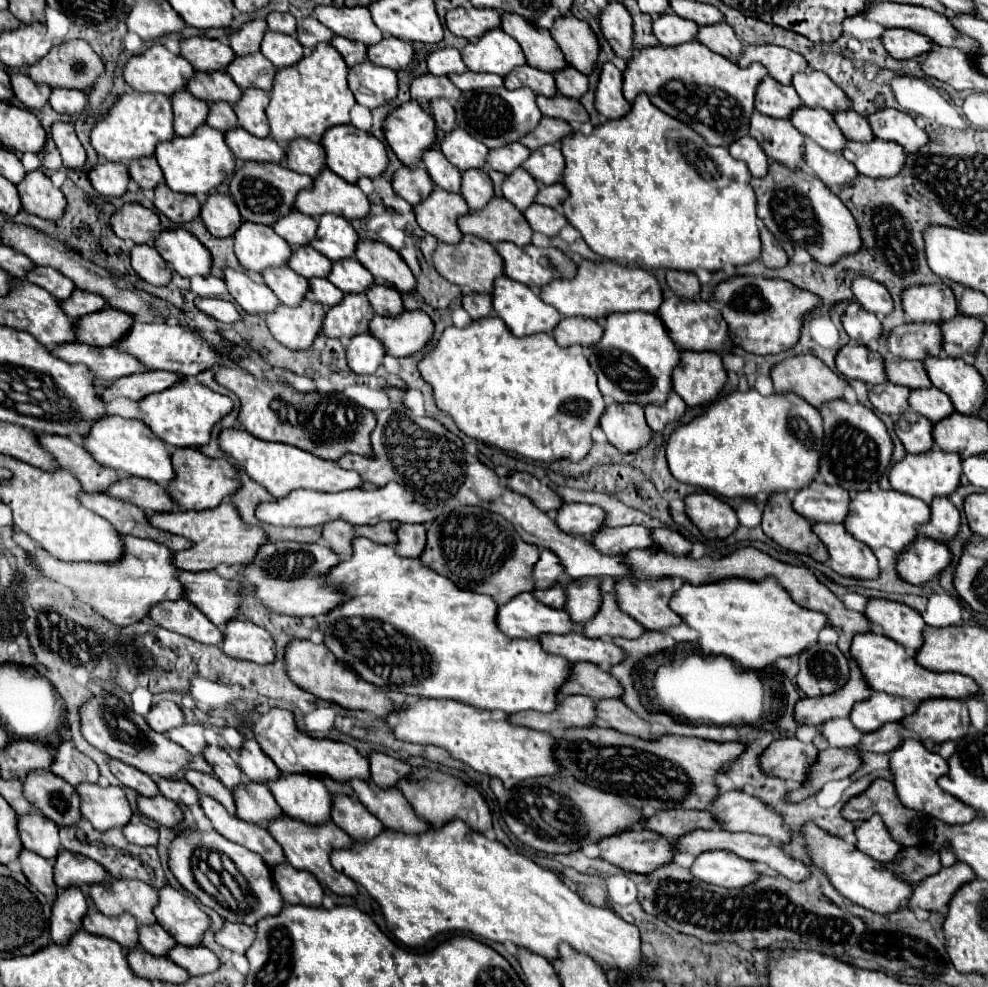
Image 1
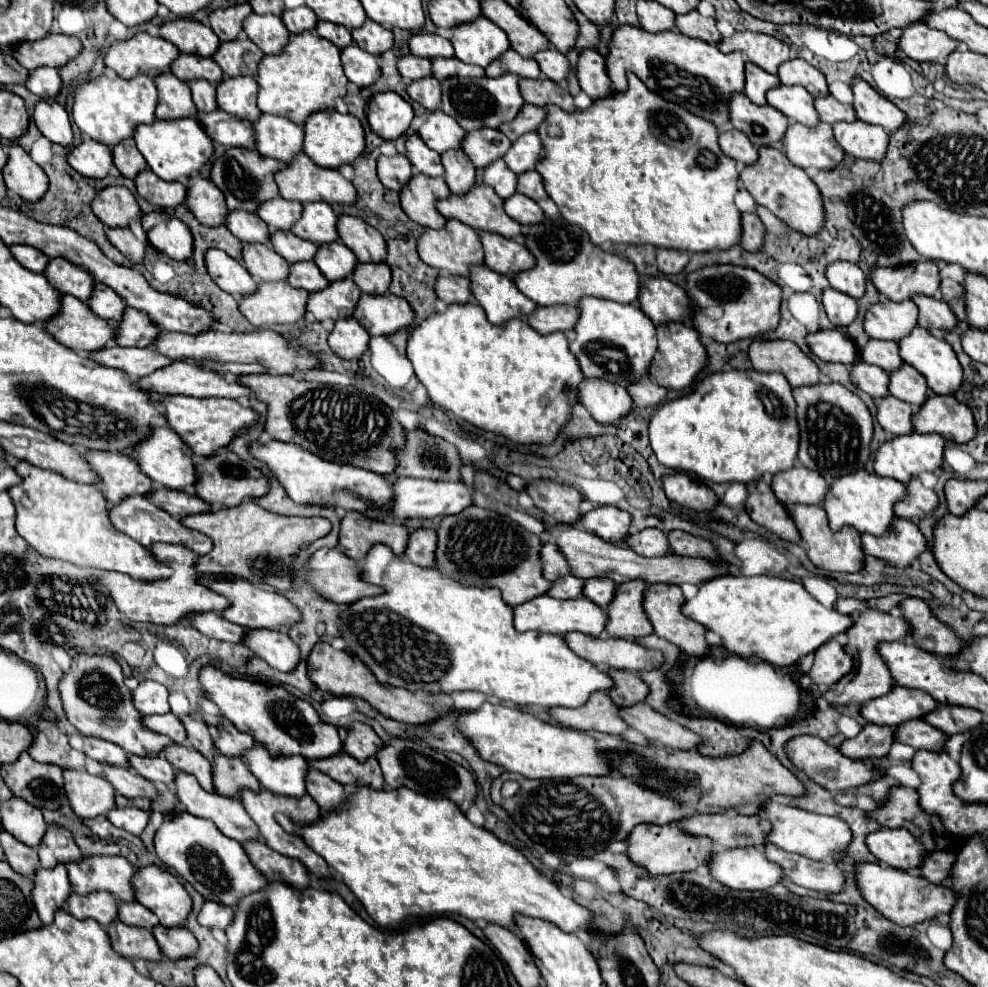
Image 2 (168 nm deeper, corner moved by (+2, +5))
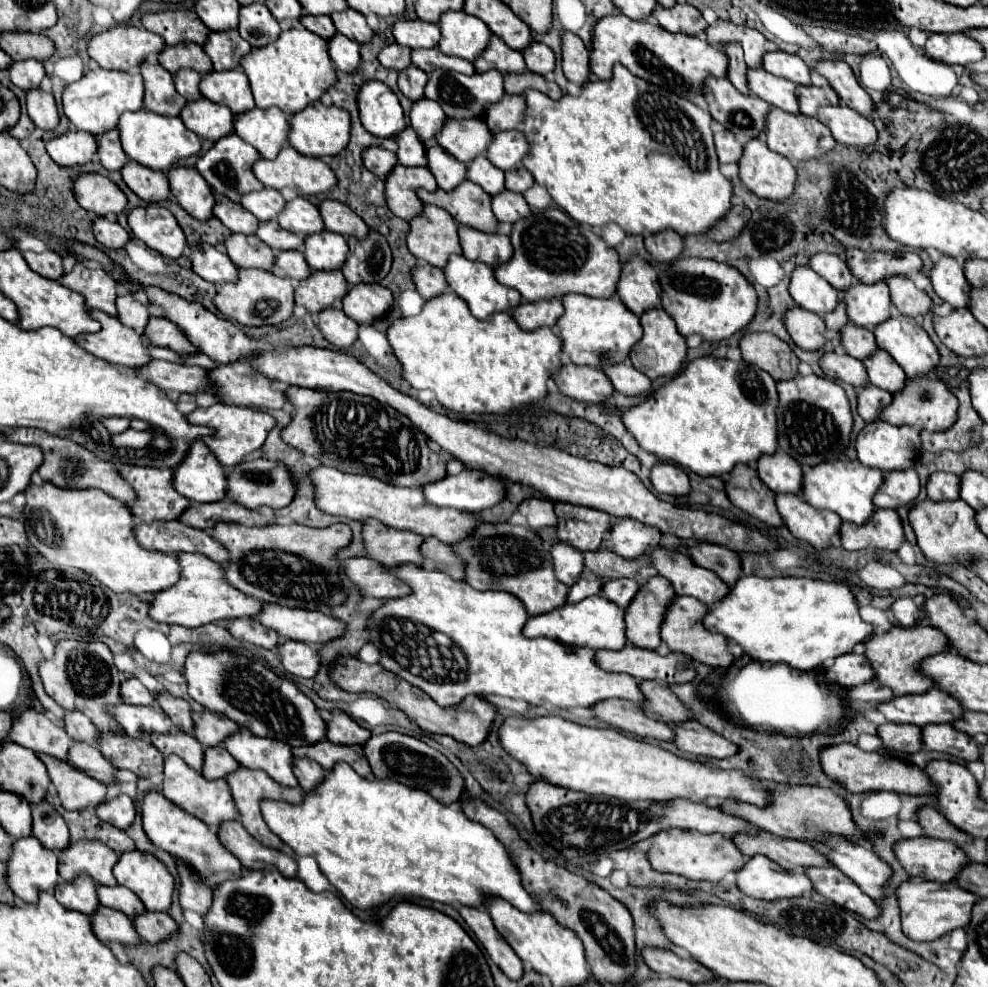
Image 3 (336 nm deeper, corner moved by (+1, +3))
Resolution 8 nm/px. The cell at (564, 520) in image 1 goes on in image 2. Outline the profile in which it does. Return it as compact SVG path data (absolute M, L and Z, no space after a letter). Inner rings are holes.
M596 507L590 509L588 513L582 513L580 521L578 521L586 531L612 541L618 539L624 541L628 529L630 529L630 515L618 507Z

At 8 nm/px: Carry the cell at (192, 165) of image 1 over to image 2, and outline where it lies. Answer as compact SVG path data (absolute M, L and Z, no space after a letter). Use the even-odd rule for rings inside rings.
M196 117L178 119L178 121L156 119L154 125L138 127L134 141L136 141L136 147L142 151L148 167L164 181L178 181L180 177L182 179L196 177L200 175L202 167L214 157L214 143Z

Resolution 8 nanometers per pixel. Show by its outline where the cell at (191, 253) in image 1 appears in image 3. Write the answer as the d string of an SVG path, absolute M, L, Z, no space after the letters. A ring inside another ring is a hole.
M135 207L127 215L127 223L137 239L167 259L181 257L183 247L187 245L183 229L175 223L175 217L165 207Z

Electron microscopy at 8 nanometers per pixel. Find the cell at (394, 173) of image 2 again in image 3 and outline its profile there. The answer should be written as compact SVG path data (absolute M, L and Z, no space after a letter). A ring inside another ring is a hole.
M369 147L363 151L363 165L375 173L379 179L385 179L385 175L391 173L391 169L395 167L397 159L395 159L395 153L383 149L383 147Z

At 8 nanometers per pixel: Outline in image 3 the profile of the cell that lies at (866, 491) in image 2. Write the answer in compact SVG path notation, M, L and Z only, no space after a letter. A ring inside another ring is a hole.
M823 461L811 469L803 471L801 497L817 509L835 511L843 521L865 523L873 511L873 495L883 483L883 471L877 467L865 467L859 461Z

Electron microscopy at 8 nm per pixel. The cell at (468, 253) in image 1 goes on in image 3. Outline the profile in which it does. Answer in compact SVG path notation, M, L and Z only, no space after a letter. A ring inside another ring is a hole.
M423 203L423 211L409 221L407 247L433 267L445 267L451 253L461 253L455 219L441 207Z

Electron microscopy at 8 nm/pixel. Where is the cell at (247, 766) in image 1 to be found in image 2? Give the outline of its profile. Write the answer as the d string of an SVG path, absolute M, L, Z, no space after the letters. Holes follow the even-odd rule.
M234 725L220 727L220 735L216 739L216 749L228 757L242 757L242 753L254 747L254 739L248 733L238 731Z

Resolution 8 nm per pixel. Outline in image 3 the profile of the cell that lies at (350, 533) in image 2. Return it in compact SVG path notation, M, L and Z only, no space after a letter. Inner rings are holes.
M367 519L363 527L363 539L365 539L365 555L379 561L387 569L395 569L407 563L421 567L427 565L427 559L419 551L423 543L421 535L385 527L377 519Z

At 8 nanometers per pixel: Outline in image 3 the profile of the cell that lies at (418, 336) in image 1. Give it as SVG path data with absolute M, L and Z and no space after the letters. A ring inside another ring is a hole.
M353 285L343 297L343 311L357 323L381 319L393 305L393 295L381 285Z

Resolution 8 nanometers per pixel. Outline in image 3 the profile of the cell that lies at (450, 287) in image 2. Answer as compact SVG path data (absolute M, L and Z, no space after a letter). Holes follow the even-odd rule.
M417 263L417 267L411 269L411 279L415 285L415 291L423 299L431 299L447 291L447 283L443 279L443 271L437 267L431 267L429 263Z

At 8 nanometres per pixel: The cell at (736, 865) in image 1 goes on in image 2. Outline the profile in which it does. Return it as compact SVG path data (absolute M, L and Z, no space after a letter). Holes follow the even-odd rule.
M736 847L724 853L714 853L708 863L710 875L730 889L768 889L776 885L784 873L768 861L756 847Z

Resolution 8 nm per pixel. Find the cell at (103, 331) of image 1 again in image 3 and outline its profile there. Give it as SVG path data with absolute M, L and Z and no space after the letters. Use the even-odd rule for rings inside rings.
M151 317L147 329L145 329L145 335L159 347L167 347L179 355L191 355L195 351L199 351L189 339L187 335L175 325L171 323L169 319L157 319L157 317Z

